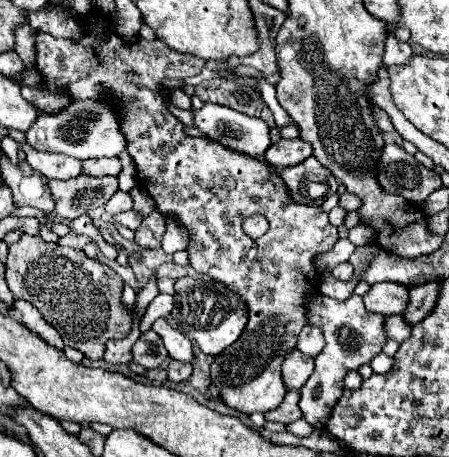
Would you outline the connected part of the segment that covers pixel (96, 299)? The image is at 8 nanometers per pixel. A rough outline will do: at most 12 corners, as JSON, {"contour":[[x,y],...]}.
{"contour":[[21,236],[5,278],[63,344],[101,360],[131,332],[123,280]]}

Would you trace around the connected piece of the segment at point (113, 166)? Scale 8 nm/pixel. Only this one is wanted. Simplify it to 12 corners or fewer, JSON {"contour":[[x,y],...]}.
{"contour":[[119,158],[85,160],[83,172],[91,176],[117,176]]}

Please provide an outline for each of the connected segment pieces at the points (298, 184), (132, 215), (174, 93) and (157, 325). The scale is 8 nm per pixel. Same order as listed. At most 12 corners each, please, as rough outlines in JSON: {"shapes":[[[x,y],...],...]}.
{"shapes":[[[315,156],[281,176],[299,204],[321,204],[339,186]],[[135,210],[115,216],[115,222],[137,230],[143,216]],[[171,90],[171,102],[191,110],[191,98],[183,90]],[[163,318],[153,330],[163,338],[173,360],[193,362],[193,344]]]}

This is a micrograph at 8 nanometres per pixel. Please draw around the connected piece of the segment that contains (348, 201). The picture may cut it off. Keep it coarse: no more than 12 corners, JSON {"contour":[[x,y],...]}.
{"contour":[[343,192],[339,206],[345,210],[359,210],[361,198]]}

